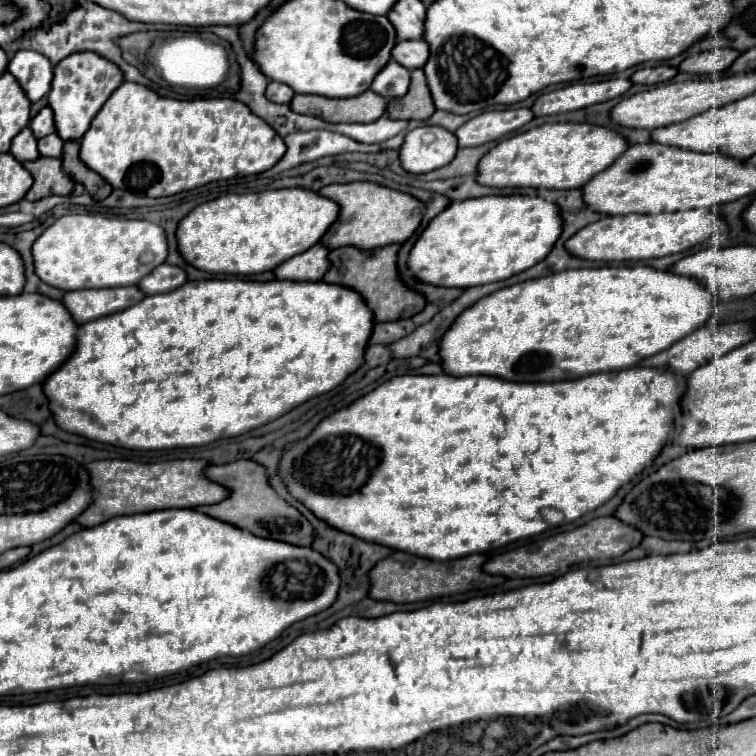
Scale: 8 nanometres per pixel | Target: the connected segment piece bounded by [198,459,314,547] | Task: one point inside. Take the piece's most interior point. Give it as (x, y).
(252, 506)

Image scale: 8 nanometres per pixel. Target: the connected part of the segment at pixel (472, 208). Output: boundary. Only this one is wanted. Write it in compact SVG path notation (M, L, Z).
M488 195L488 197L478 197L478 199L456 201L456 203L450 203L442 213L438 213L428 223L428 227L418 235L414 247L410 249L408 267L418 281L436 285L436 287L468 289L476 285L504 281L540 263L550 253L560 233L562 233L562 225L558 223L558 211L554 211L550 203L538 197Z

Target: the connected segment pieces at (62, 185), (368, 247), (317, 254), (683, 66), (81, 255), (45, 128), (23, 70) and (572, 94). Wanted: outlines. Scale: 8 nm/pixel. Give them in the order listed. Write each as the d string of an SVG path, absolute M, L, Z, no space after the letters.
M40 157L36 161L24 163L24 167L34 177L34 185L30 187L30 191L26 195L28 201L38 201L38 199L48 197L48 195L72 195L72 193L78 193L78 189L80 189L80 185L76 185L62 171L60 159Z
M368 181L326 185L318 191L318 195L332 199L340 207L338 219L330 225L330 229L320 239L320 243L328 249L352 245L362 251L372 251L378 247L404 243L418 229L424 213L424 203L414 199L412 195L406 195L388 187L380 187Z
M314 245L304 253L294 255L294 259L284 261L274 269L278 281L320 281L326 271L326 255L322 247Z
M718 49L716 51L704 51L692 57L686 57L680 65L678 71L690 73L690 75L716 75L726 71L738 57L738 51L734 49Z
M64 215L56 219L32 245L34 273L50 287L64 291L74 289L100 289L100 287L124 287L136 285L154 267L162 265L168 255L168 245L162 227L148 221L130 219L106 219L100 215Z
M44 107L30 123L30 129L34 133L36 139L42 139L50 133L56 133L56 127L54 127L54 115L52 115L52 109L50 107Z
M16 51L8 63L8 71L18 79L32 103L42 99L50 91L52 63L38 51Z
M608 79L598 83L574 83L556 91L542 93L534 105L532 111L536 117L542 115L560 115L566 111L584 109L588 105L596 105L614 97L624 95L630 89L630 79Z

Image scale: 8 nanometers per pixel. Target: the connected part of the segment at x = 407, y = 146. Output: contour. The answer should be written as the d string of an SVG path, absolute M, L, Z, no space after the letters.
M416 127L406 133L400 153L400 165L404 171L420 175L444 167L454 159L458 151L458 141L454 133L444 127Z

